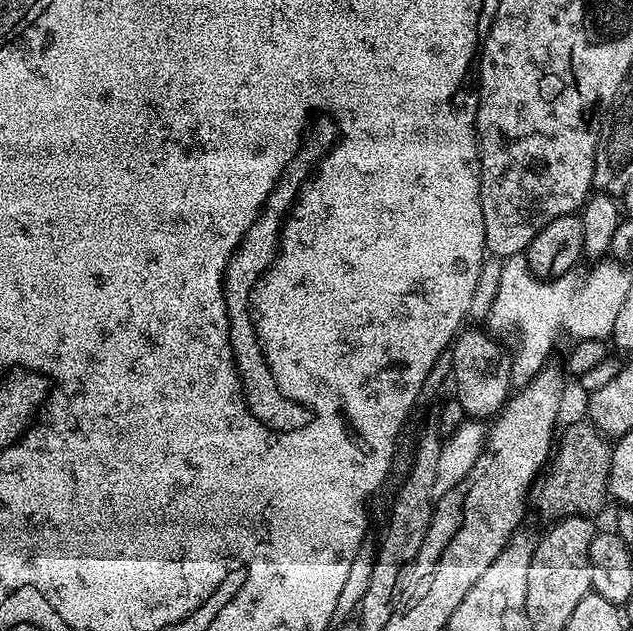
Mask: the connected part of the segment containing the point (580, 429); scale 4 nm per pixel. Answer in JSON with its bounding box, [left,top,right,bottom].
[538,420,611,520]

